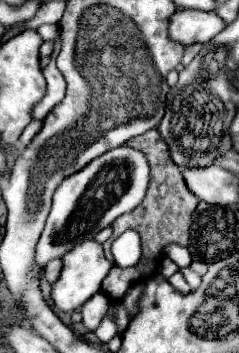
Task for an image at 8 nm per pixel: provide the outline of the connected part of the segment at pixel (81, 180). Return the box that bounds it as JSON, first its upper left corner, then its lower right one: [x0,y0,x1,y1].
[36,146,150,266]

